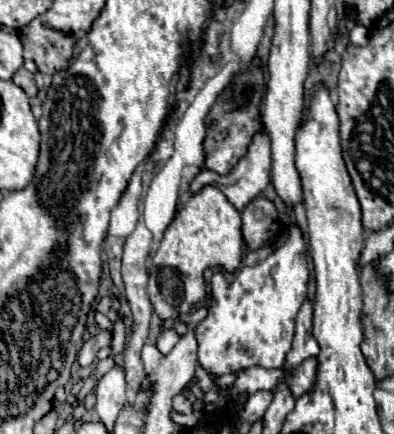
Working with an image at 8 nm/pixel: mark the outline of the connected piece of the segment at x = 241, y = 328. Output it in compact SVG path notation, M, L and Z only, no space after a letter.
M297 225L289 227L289 239L265 261L253 267L241 267L235 273L233 283L227 283L223 273L215 273L211 279L213 303L209 315L195 329L199 365L209 375L239 373L241 369L253 366L282 367L291 351L297 311L307 297L307 281L307 245Z

